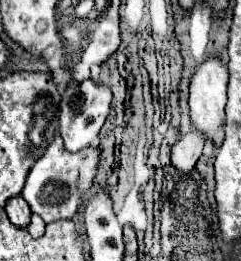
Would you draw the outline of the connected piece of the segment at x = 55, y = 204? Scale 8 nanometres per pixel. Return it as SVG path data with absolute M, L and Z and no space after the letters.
M57 134L49 144L49 148L45 150L45 154L31 168L21 196L31 206L31 212L39 214L47 224L55 220L71 220L79 210L81 194L93 186L97 160L99 160L99 150L93 150L93 148L85 148L77 154L67 152L63 148L61 136Z

